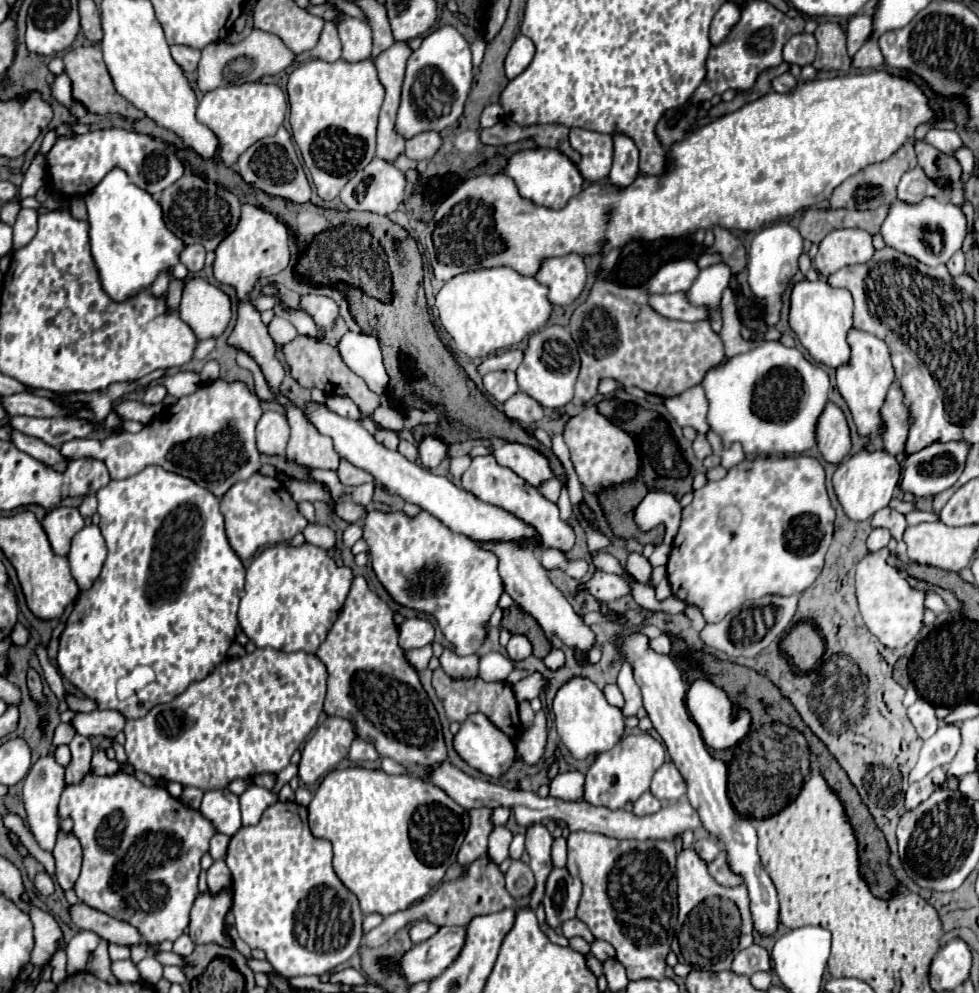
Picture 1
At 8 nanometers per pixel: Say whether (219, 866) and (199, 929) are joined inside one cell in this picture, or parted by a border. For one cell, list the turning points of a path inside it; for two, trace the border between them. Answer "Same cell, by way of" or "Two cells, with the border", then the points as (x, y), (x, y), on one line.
Two cells, with the border (209, 892), (212, 896), (217, 896), (218, 894), (220, 894), (220, 892), (222, 892), (222, 890), (225, 890), (227, 887), (230, 888)

